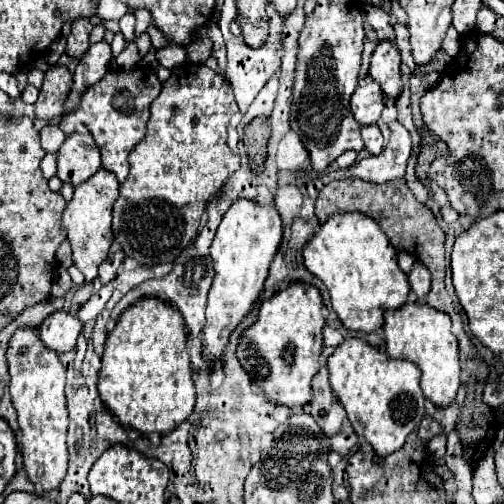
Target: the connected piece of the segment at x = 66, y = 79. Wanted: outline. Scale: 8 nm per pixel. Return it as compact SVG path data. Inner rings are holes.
M51 67L45 73L43 87L39 91L39 99L35 103L35 113L39 119L53 119L63 113L63 103L71 91L71 73L67 67Z

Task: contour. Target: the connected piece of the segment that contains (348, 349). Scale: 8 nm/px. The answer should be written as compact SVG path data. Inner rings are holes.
M345 339L327 361L329 383L343 403L347 417L359 437L363 437L379 457L399 451L409 433L417 431L425 415L425 395L419 387L421 371L405 359L391 359L383 349L363 339ZM393 407L393 413L391 413Z

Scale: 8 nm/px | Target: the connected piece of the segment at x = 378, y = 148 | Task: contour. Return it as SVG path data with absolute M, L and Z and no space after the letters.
M377 125L361 127L361 135L363 135L363 141L365 141L365 149L371 155L379 155L383 151L383 135L381 135Z

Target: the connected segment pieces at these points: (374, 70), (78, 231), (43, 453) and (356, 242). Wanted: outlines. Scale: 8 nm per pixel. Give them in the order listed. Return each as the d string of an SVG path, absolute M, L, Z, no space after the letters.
M383 39L373 55L371 55L371 67L369 67L369 75L381 85L383 93L387 95L387 99L397 99L397 95L401 93L401 55L395 43Z
M99 169L89 181L75 187L75 195L67 209L63 211L63 227L67 229L67 239L73 247L73 259L79 271L85 275L85 283L97 279L97 267L107 259L109 247L113 243L111 233L111 209L119 197L119 181L105 169Z
M19 329L9 341L9 389L11 401L19 419L21 455L25 461L25 473L31 483L45 493L59 489L67 471L67 403L65 403L65 369L55 351L47 349L37 329Z
M359 211L331 215L303 247L303 261L305 267L327 285L335 313L351 331L371 333L381 329L383 313L401 307L411 291L385 231Z

